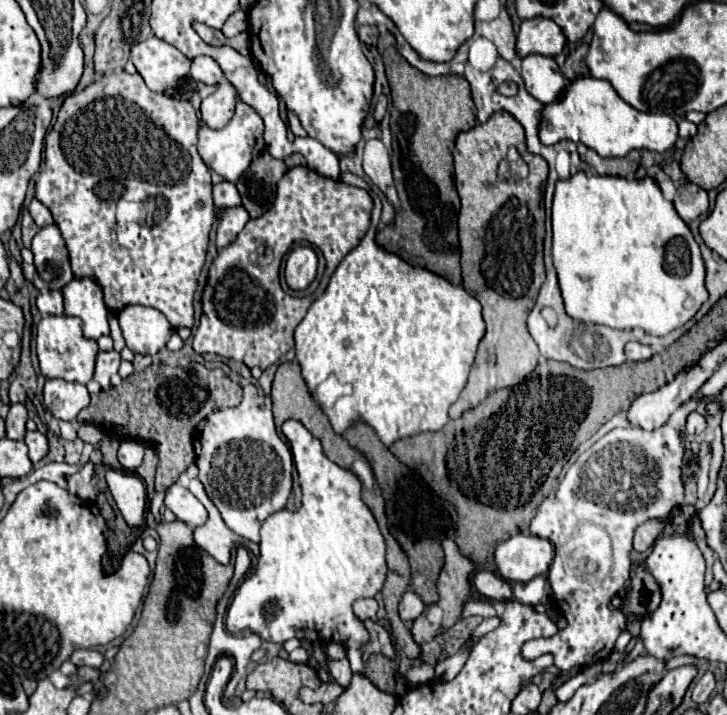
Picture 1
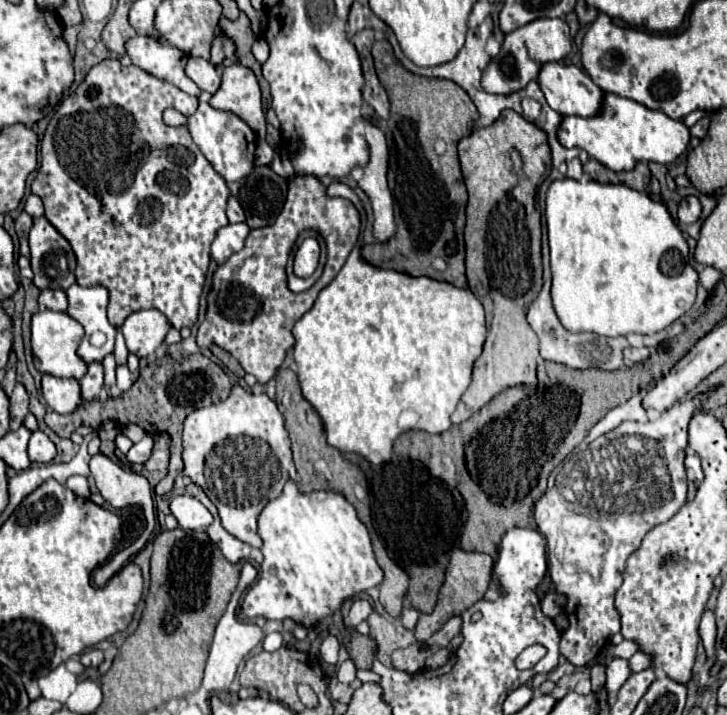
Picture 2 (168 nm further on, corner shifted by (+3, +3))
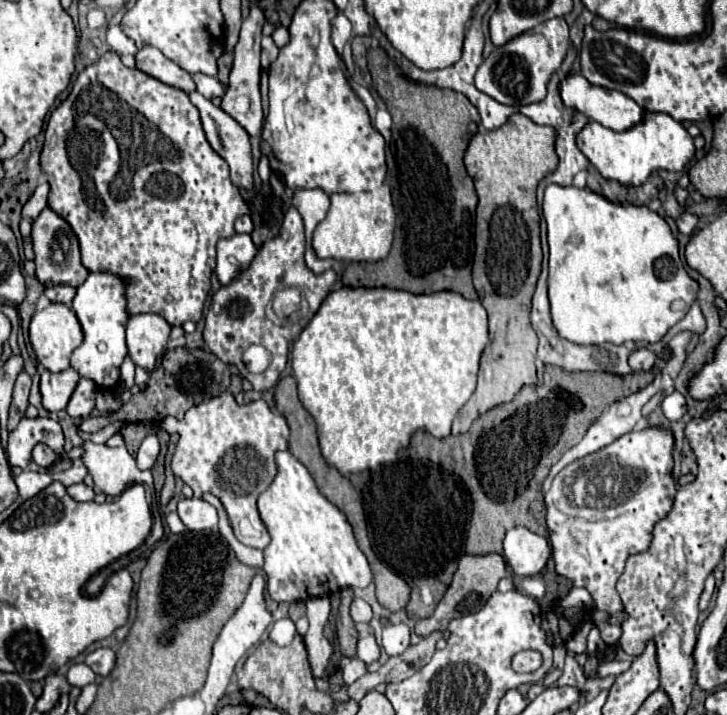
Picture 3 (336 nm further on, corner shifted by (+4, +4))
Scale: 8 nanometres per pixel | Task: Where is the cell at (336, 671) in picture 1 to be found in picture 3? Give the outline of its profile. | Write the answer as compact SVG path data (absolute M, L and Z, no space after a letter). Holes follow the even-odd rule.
M342 658L340 660L340 670L342 670L342 676L344 676L344 682L346 684L352 684L356 682L360 676L366 674L366 664L358 658Z

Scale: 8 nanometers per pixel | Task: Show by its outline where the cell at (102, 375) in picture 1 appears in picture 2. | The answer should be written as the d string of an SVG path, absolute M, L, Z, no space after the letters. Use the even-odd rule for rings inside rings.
M89 363L89 371L79 383L81 383L81 397L85 401L97 399L101 387L103 387L103 365L101 363Z

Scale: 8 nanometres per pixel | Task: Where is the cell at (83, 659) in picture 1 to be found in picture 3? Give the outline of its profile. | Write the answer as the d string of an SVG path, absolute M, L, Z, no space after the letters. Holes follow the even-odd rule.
M98 648L86 656L86 664L98 676L108 676L116 664L116 654L110 648Z

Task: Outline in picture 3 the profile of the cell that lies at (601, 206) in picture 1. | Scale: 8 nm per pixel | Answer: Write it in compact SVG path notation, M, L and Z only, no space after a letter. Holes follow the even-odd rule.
M550 184L544 192L544 204L542 204L542 212L548 224L548 246L549 246L549 273L548 273L548 298L550 301L550 314L552 314L552 324L558 330L560 338L572 342L572 344L582 344L582 346L598 346L598 344L624 344L628 340L632 342L646 342L646 344L654 344L660 342L666 332L678 324L688 308L692 306L692 302L696 300L696 292L698 292L698 284L688 276L688 272L684 270L682 262L680 262L680 254L678 254L678 240L672 236L670 226L666 224L664 218L660 218L656 212L652 212L648 206L634 206L634 204L614 204L610 200L606 200L604 196L588 190L588 188L576 188L576 186L556 186Z

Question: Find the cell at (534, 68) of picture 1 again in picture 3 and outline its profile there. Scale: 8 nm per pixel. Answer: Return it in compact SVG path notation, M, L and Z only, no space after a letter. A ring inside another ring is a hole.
M574 74L574 76L568 76L562 84L560 84L560 94L562 94L562 100L566 106L572 106L576 110L580 110L582 114L586 114L590 120L606 126L606 128L612 128L616 132L624 132L636 124L640 124L646 116L646 110L642 106L638 106L634 100L630 100L626 94L622 92L610 92L606 88L598 88L598 86L592 86L582 74Z

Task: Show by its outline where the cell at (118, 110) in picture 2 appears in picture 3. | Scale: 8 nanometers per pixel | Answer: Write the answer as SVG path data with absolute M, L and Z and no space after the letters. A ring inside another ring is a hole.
M106 52L96 64L86 66L78 74L68 98L52 112L52 116L48 120L48 128L46 128L44 150L42 150L42 170L48 174L48 182L50 182L48 204L50 204L50 208L54 208L54 212L58 212L74 228L74 232L80 240L82 264L90 272L112 272L116 276L132 280L132 286L128 288L128 312L132 316L144 314L144 312L160 314L162 318L166 318L166 322L170 326L182 326L188 320L198 322L202 318L204 300L210 292L210 276L216 266L216 242L220 238L232 238L236 234L236 230L234 230L236 218L248 214L250 208L244 202L244 198L240 196L240 190L232 184L230 170L226 168L226 162L210 148L210 144L204 136L202 124L200 124L198 108L190 102L186 92L172 88L172 86L166 86L164 82L160 82L160 80L156 80L136 68L126 68L120 62L120 56L116 52Z

